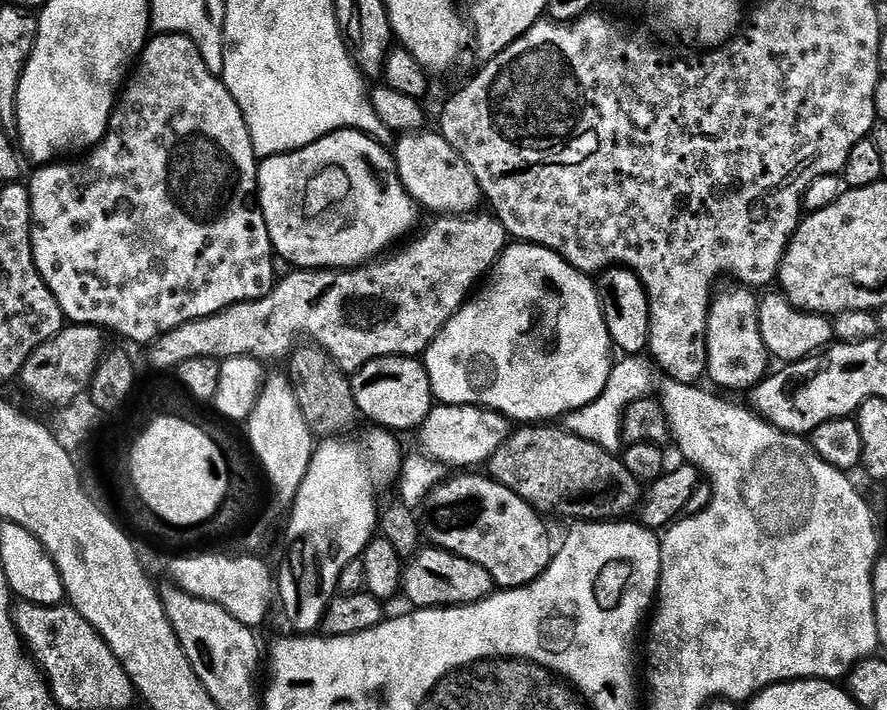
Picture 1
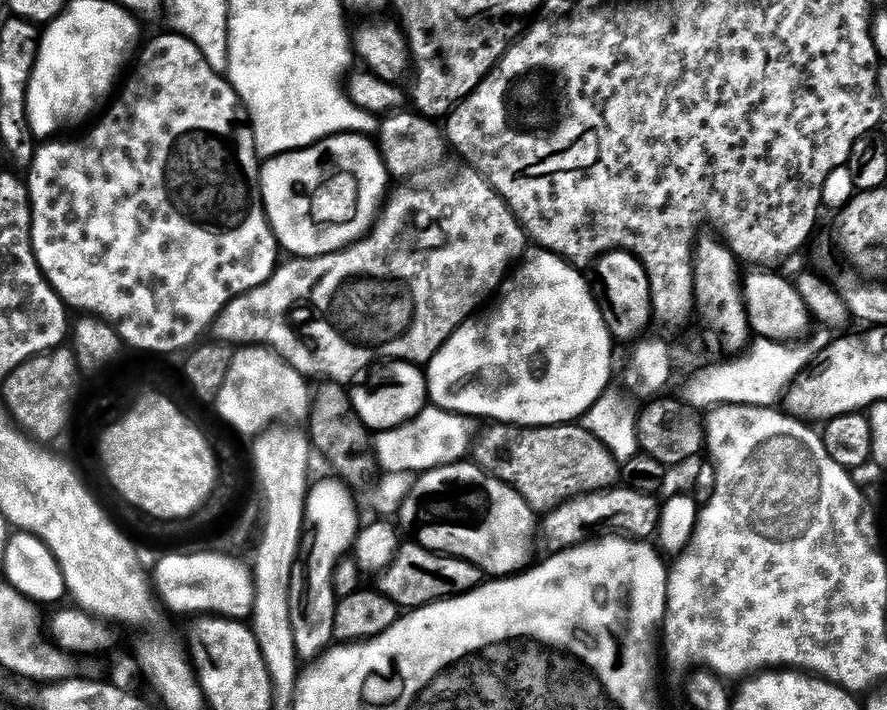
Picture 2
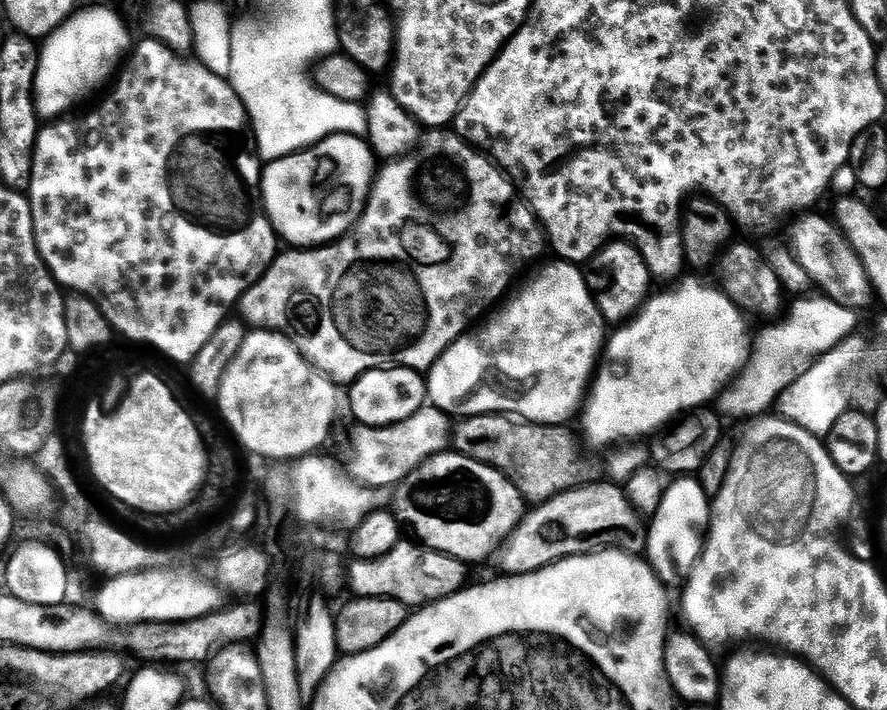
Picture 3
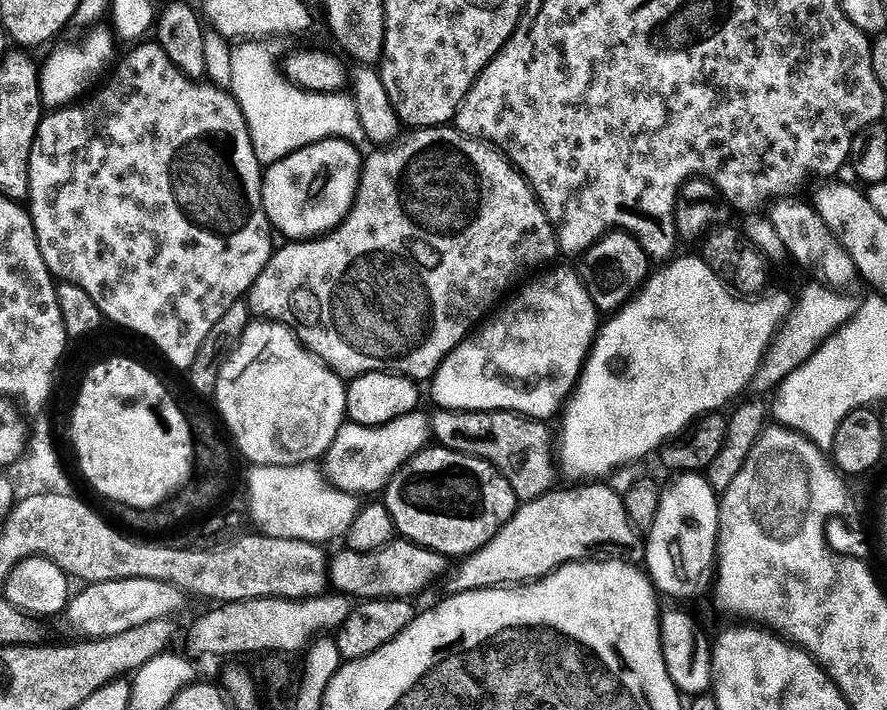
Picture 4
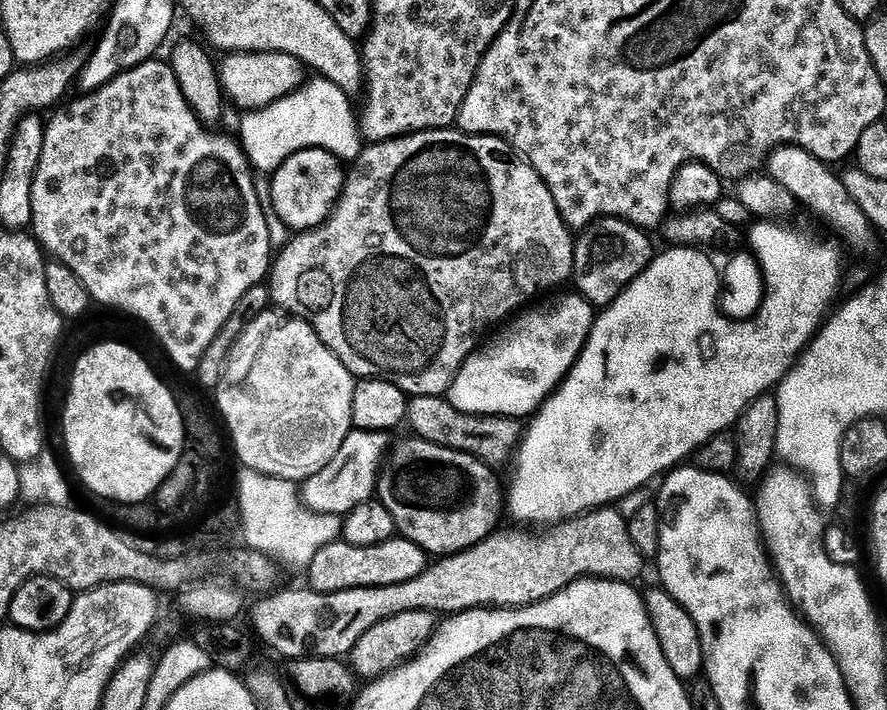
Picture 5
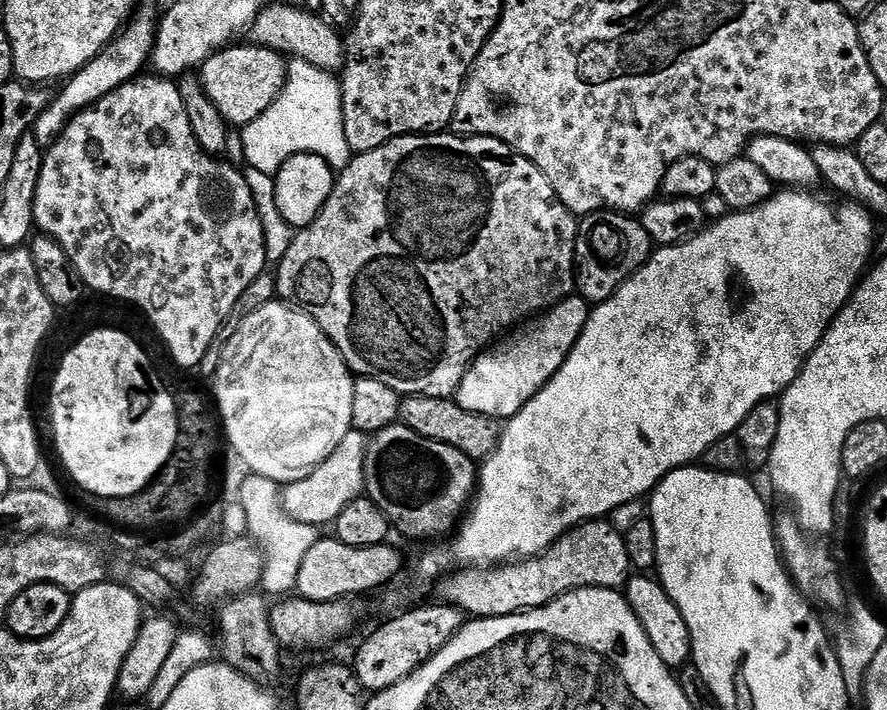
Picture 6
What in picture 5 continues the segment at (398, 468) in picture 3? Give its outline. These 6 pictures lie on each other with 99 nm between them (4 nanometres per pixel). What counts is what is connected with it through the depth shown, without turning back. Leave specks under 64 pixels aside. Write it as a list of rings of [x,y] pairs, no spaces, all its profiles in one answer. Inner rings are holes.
[[[349,432],[346,442],[342,442],[342,450],[334,454],[330,466],[303,481],[302,497],[306,507],[320,514],[345,517],[359,504],[373,499],[377,495],[376,483],[380,480],[380,467],[388,452],[388,439],[390,436],[386,432]]]

